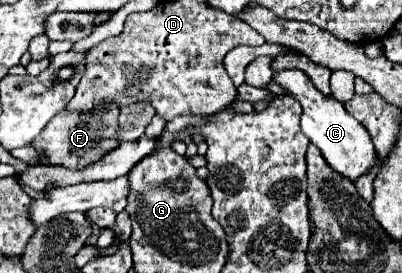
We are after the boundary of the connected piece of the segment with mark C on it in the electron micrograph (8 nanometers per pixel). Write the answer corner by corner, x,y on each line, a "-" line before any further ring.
284,70
284,72
276,72
274,80
286,88
286,92
290,96
294,96
300,106
302,106
302,132
308,136
310,142
314,142
324,160
328,162
328,166
332,170
336,170
340,176
356,182
356,178
364,176
366,172
370,172
378,158
376,158
376,148
370,140
370,134
364,130
364,126
360,122
356,122
346,108
334,100
334,98
326,98
324,94
320,94
314,84
310,82
310,78
300,72
300,70

